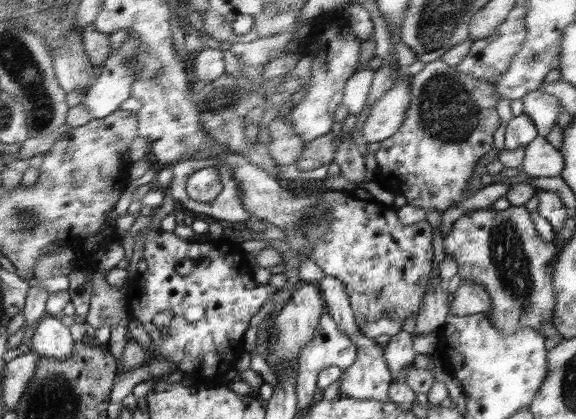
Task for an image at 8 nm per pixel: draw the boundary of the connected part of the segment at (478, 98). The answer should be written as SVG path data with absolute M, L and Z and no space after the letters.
M437 59L413 76L409 83L411 102L405 112L405 119L401 127L391 137L381 142L375 153L378 166L378 181L387 186L397 195L404 195L407 204L431 211L445 211L455 201L466 197L471 187L471 176L481 160L494 145L494 133L501 125L496 111L499 95L494 84L484 80L474 79L472 76L457 71Z

